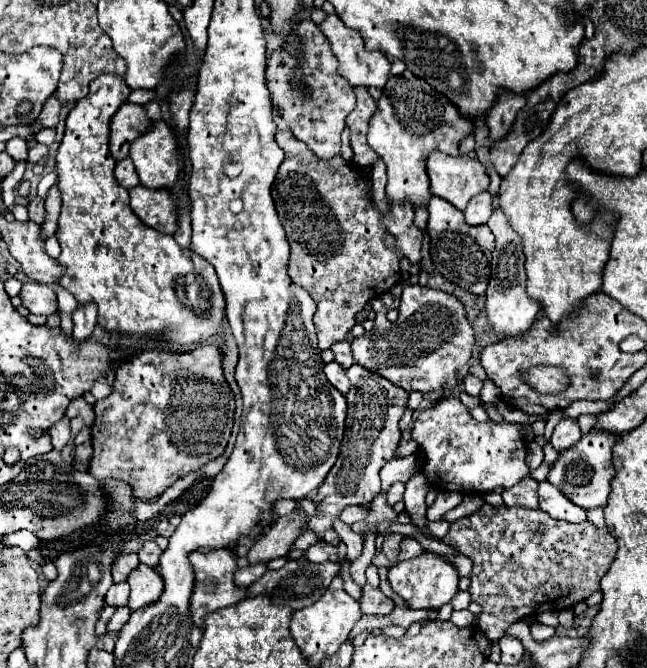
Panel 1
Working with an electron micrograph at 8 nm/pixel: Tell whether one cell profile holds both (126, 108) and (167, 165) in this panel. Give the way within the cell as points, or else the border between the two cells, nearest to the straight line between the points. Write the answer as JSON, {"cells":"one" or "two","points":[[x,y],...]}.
{"cells":"two","points":[[129,156],[133,141],[139,135],[142,135],[142,132],[146,131],[150,120]]}

